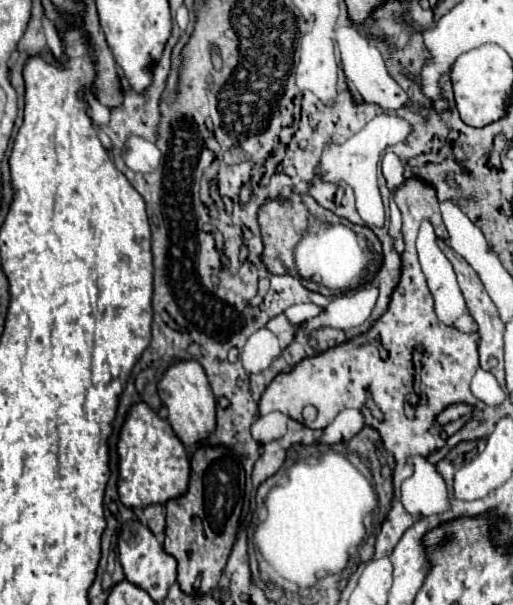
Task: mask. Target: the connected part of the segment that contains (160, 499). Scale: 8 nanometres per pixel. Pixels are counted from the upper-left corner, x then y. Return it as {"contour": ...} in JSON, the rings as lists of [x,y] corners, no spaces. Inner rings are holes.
{"contour":[[[144,402],[132,406],[128,418],[122,426],[118,440],[120,456],[120,478],[118,494],[124,506],[144,508],[150,504],[166,504],[172,498],[178,498],[188,490],[190,474],[190,456],[178,436],[172,432],[170,424],[162,420],[150,406]]]}

